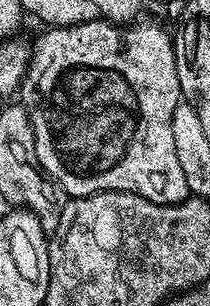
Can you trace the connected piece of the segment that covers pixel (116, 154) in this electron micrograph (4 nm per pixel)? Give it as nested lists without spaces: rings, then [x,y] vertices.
[[[138,19],[124,25],[115,25],[112,21],[85,21],[82,25],[49,27],[44,30],[46,33],[37,42],[32,42],[29,66],[25,72],[25,78],[21,80],[19,101],[24,105],[31,119],[39,163],[59,186],[60,192],[69,193],[65,195],[70,198],[119,191],[134,193],[151,203],[174,205],[185,201],[191,195],[187,187],[187,179],[183,176],[183,167],[179,167],[179,155],[175,155],[175,135],[171,135],[171,115],[175,115],[175,107],[183,101],[179,87],[179,71],[175,67],[173,38],[170,30],[165,30],[163,26],[156,25],[153,21],[145,20]]]

